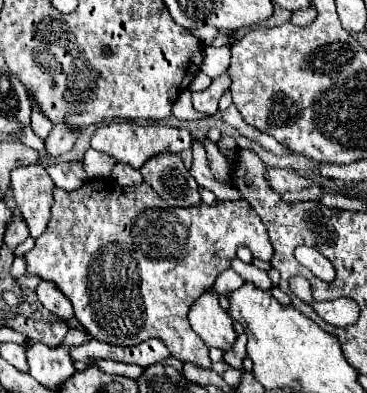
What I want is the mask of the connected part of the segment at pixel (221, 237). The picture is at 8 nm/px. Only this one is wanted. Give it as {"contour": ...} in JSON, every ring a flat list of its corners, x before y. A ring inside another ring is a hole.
{"contour":[[90,180,72,192,54,188,50,224,36,240,36,246,26,254,26,262,28,272,54,282,62,290,74,306,76,320,96,340,116,346,136,346,144,340,160,338,176,360,210,368,208,346,190,328,186,314,192,302,212,288,218,274,230,266,240,244,256,248,256,258,264,262,270,262,274,256,268,232,246,200,226,200,216,206,200,204,192,208,172,208,166,206,148,184,124,188,116,182,98,184,98,180]]}

